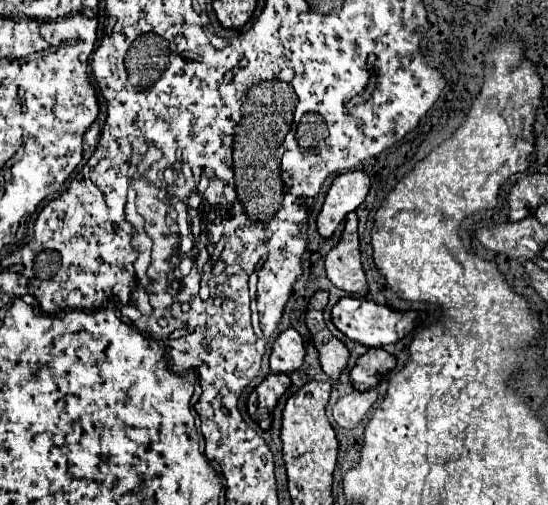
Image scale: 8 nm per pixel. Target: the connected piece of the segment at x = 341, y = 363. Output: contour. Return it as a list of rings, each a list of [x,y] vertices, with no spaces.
[[[317,291],[307,305],[305,325],[311,331],[315,349],[319,351],[319,361],[321,361],[323,371],[331,379],[337,379],[341,369],[347,365],[349,351],[337,337],[333,337],[329,333],[329,329],[323,321],[323,307],[325,305],[327,305],[327,291]]]

